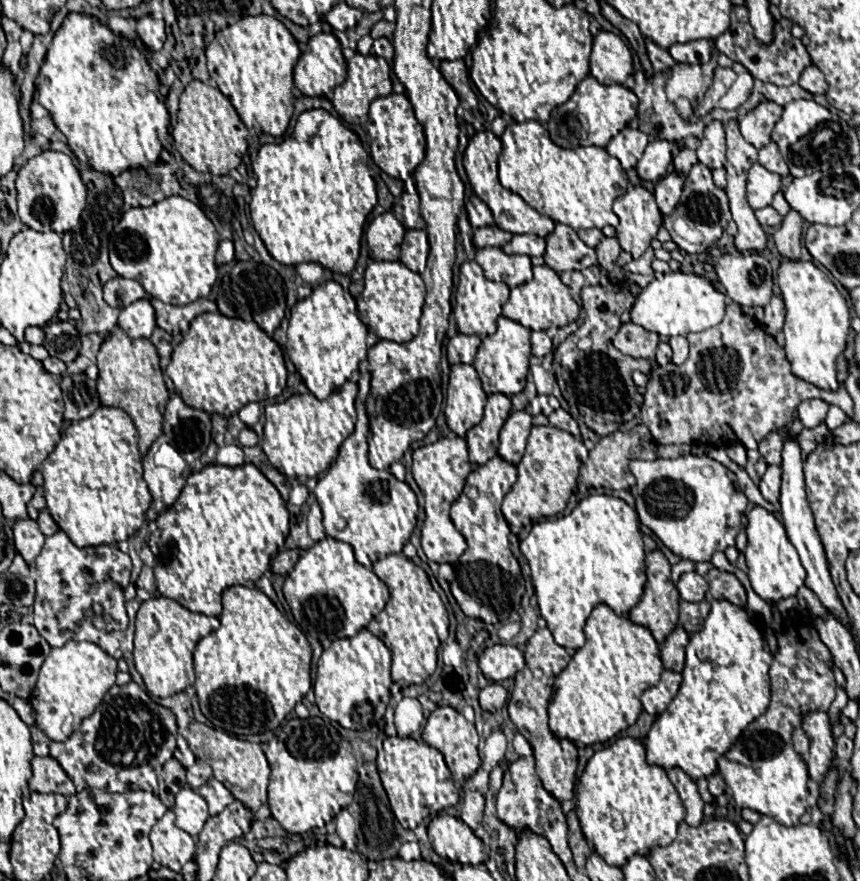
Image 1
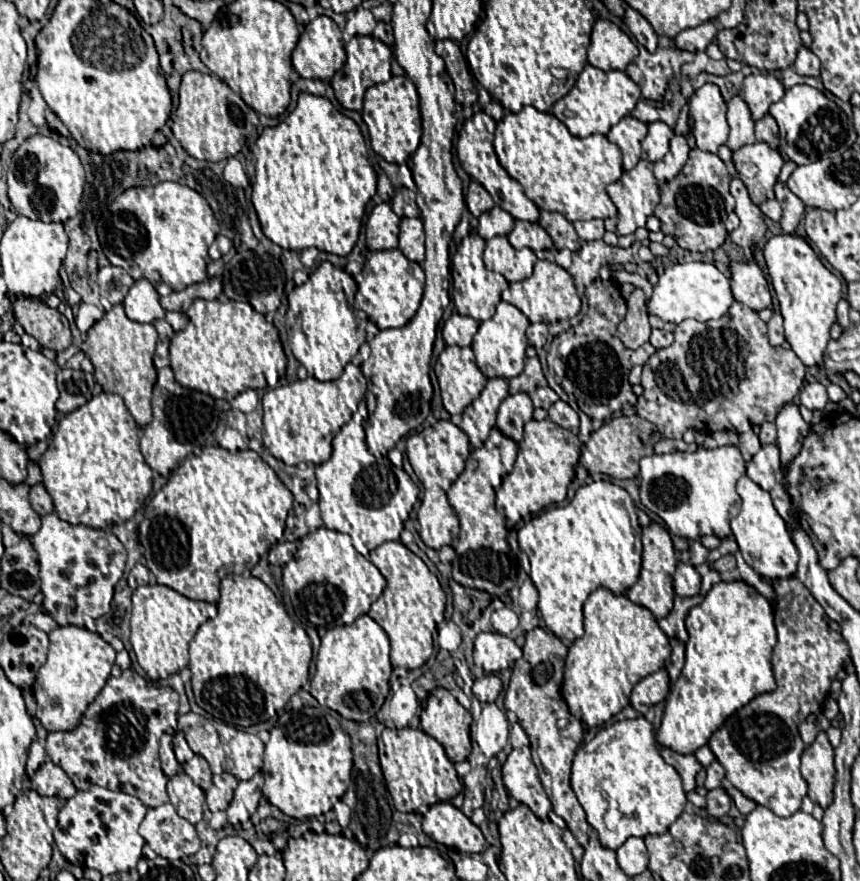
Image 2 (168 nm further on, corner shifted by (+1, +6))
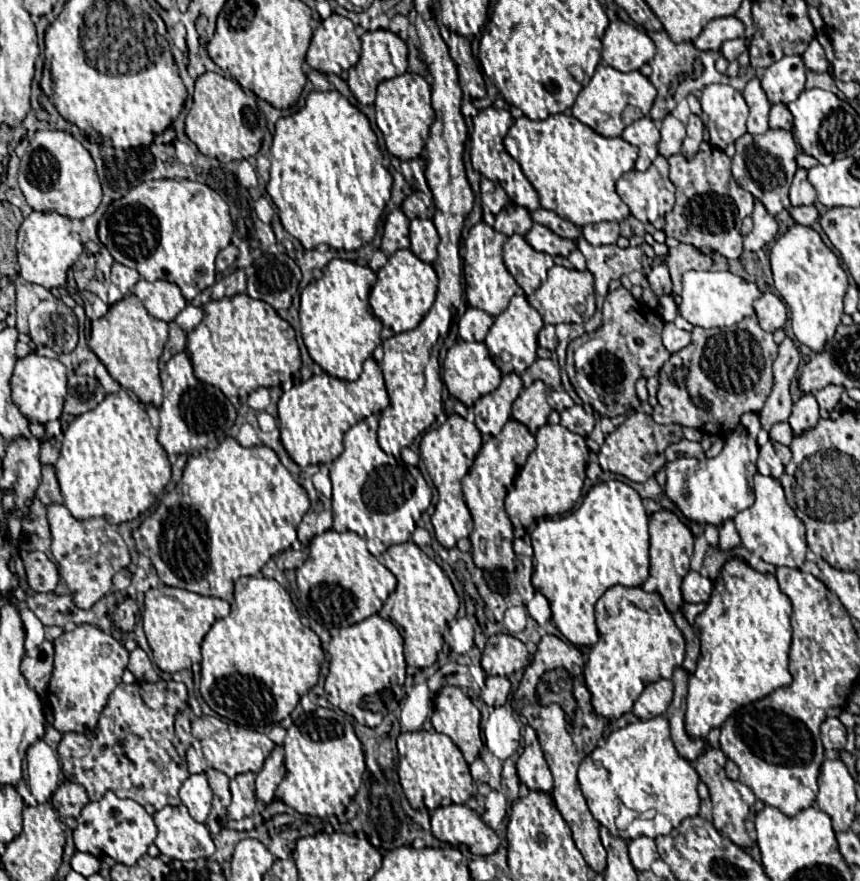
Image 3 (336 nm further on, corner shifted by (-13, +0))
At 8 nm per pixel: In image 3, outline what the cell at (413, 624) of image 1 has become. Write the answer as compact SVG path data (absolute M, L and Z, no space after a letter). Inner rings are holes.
M413 541L389 547L379 557L379 561L397 577L397 589L393 593L393 601L401 617L395 623L405 641L405 661L407 665L419 669L431 667L437 661L437 655L444 645L444 630L459 611L457 593L449 577L441 571L441 567L433 559L429 559Z

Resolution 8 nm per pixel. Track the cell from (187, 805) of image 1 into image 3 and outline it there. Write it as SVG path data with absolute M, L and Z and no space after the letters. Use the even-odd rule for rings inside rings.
M205 773L189 775L189 779L179 789L179 797L181 797L183 805L189 809L189 815L197 823L205 823L207 821L209 811L211 811L213 791L211 791L211 787L207 783Z

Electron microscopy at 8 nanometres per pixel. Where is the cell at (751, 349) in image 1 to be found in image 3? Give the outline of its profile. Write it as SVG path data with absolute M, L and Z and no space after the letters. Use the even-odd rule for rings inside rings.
M751 315L751 317L745 317L743 321L739 321L737 325L733 325L731 329L701 329L701 327L695 327L691 331L691 343L673 353L669 363L661 367L659 371L659 391L657 391L657 399L659 399L659 405L655 407L655 413L653 413L653 419L655 423L677 423L681 427L693 427L693 429L699 429L703 433L709 433L709 435L717 435L717 437L727 437L731 431L735 431L735 427L739 425L739 419L743 413L759 413L773 389L773 361L775 361L775 355L777 355L777 343L773 341L773 333L769 331L763 331L759 321L757 321L757 315Z

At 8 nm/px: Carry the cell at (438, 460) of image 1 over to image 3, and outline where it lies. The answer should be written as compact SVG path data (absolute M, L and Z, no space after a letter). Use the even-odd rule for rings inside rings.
M451 415L441 427L427 431L420 441L420 457L425 461L429 477L439 491L439 501L437 501L435 513L431 515L431 523L433 523L437 541L445 549L453 549L459 539L469 537L473 531L473 519L471 519L471 513L469 513L469 509L463 501L463 493L461 493L461 479L471 469L475 457L481 451L481 445L483 445L483 437L481 437L479 429L475 427L475 423L469 423L467 419L463 419L459 415Z

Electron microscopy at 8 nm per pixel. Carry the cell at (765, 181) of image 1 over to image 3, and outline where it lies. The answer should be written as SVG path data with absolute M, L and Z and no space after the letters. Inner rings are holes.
M767 131L767 135L749 135L745 133L735 141L737 153L733 157L733 177L735 181L747 189L753 197L757 197L771 215L789 209L789 185L797 171L795 155L797 145L789 131Z

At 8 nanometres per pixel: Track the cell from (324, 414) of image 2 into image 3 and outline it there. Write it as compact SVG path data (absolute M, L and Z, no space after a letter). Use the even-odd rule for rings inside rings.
M375 359L363 363L363 373L357 381L341 381L327 373L315 375L309 381L283 392L279 399L279 429L281 443L289 457L299 465L327 465L343 453L343 435L357 421L383 411L389 405L383 375Z

